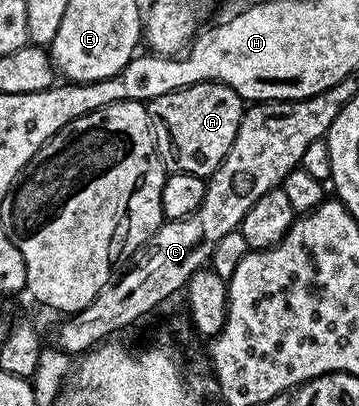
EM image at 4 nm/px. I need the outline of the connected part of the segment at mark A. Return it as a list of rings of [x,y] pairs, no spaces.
[[[201,81],[183,89],[173,89],[168,95],[160,95],[149,102],[148,108],[150,124],[154,130],[154,144],[167,170],[209,178],[220,167],[236,139],[236,131],[242,122],[244,102],[236,90],[220,81]]]

